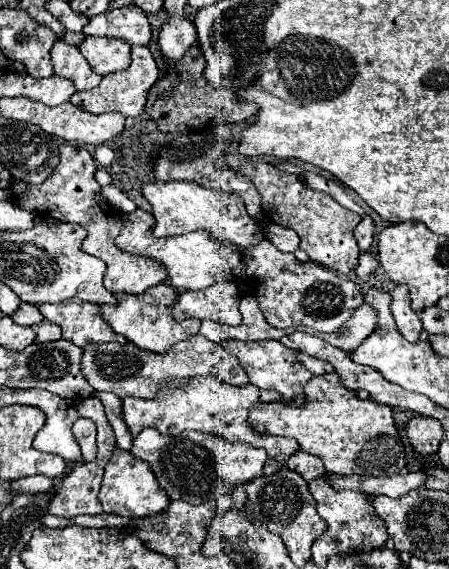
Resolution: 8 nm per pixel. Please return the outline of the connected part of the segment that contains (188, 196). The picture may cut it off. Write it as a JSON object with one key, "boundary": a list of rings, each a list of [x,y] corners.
{"boundary":[[[174,180],[174,182],[144,182],[142,184],[144,198],[152,204],[152,216],[156,220],[152,234],[156,238],[168,238],[178,234],[188,234],[192,230],[208,230],[216,240],[230,240],[240,250],[250,244],[258,244],[262,240],[262,232],[256,222],[248,216],[242,198],[232,192],[218,192],[202,188],[190,180]]]}

